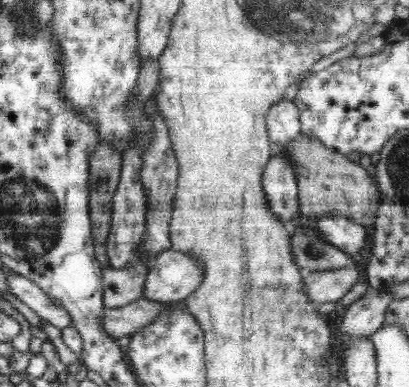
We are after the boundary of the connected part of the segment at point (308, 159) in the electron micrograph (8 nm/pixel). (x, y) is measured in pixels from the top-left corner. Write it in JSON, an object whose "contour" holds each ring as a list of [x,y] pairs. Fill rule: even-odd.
{"contour":[[[301,133],[292,140],[273,155],[288,157],[293,163],[293,169],[296,170],[300,215],[312,219],[326,213],[336,213],[358,225],[371,226],[376,221],[376,209],[380,203],[380,188],[376,179],[368,174],[360,162],[353,162],[346,154],[325,147],[317,139]]]}

